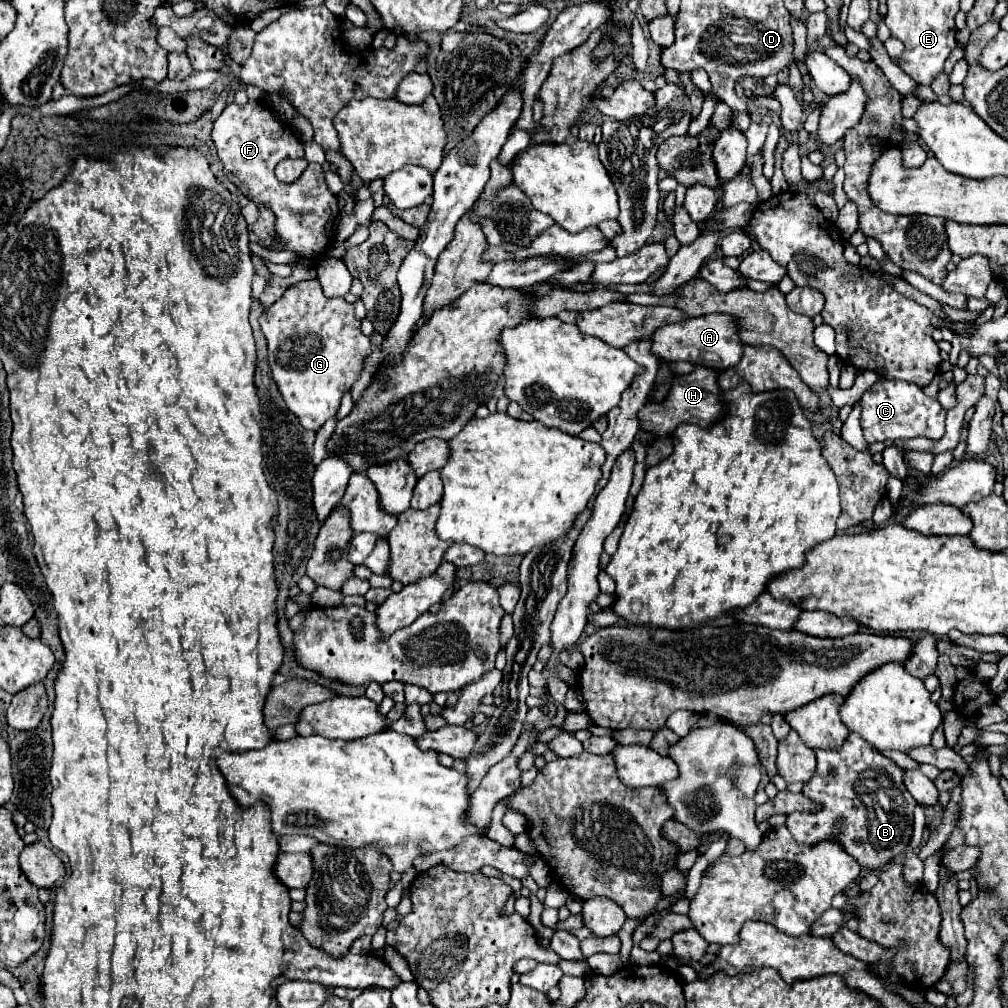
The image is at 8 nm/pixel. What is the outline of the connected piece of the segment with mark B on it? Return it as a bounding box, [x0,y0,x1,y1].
[786,734,916,872]

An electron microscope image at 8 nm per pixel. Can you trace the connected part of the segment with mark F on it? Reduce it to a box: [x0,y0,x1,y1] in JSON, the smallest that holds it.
[212,100,338,260]

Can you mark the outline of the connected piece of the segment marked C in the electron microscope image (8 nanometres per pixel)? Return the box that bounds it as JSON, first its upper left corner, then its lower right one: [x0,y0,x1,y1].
[860,380,946,442]

